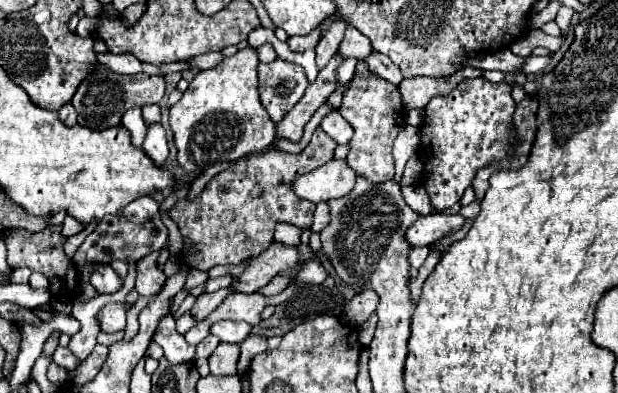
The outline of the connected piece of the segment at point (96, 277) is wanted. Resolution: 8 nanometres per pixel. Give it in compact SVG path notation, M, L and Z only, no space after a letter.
M97 263L97 267L91 271L89 283L99 291L99 293L115 293L121 287L121 279L113 271L111 265Z

